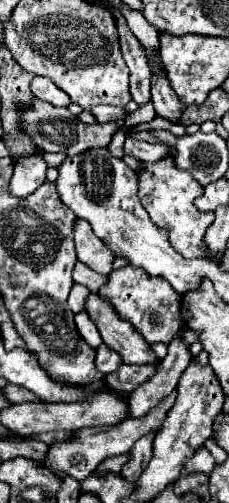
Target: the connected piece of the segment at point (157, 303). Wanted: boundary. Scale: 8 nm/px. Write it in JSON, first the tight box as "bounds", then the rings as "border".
{"bounds":[98,265,182,343],"border":[[[126,265],[108,275],[108,283],[100,287],[98,291],[102,297],[110,301],[110,305],[116,309],[116,313],[130,321],[138,333],[148,343],[170,343],[178,331],[182,329],[182,317],[180,317],[180,295],[172,291],[172,287],[154,275],[148,275],[146,271],[140,271],[138,267]]]}

